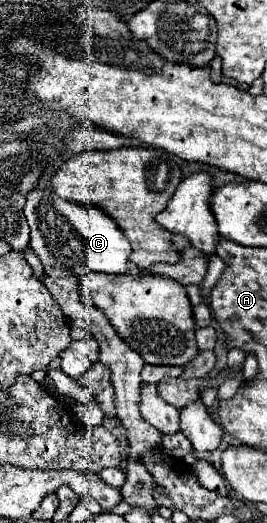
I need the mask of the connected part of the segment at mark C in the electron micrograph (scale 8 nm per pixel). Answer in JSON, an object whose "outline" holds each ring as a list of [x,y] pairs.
{"outline":[[[32,189],[26,195],[24,215],[30,225],[30,249],[40,257],[44,273],[50,277],[84,277],[92,271],[126,273],[130,257],[130,241],[110,215],[102,209],[84,207],[64,201],[52,189]]]}

